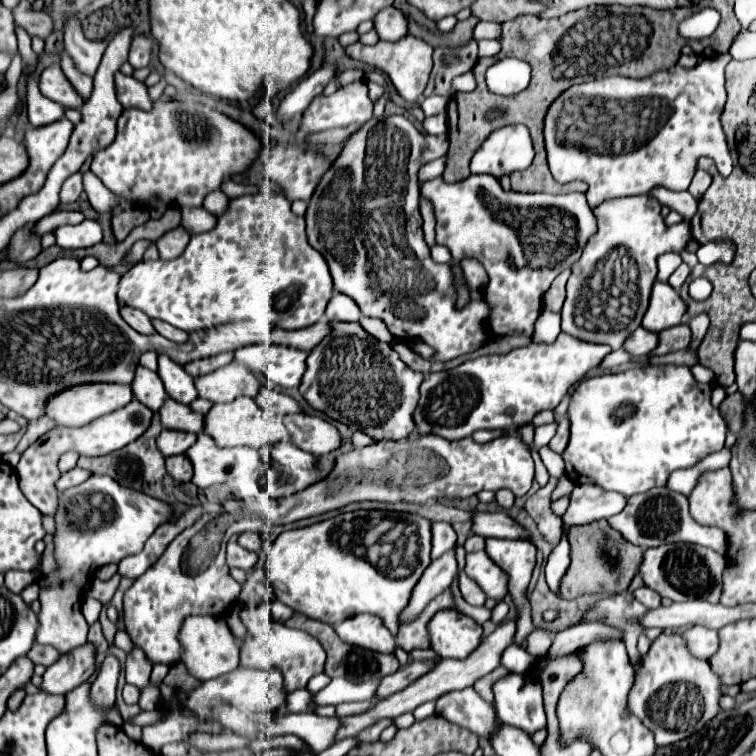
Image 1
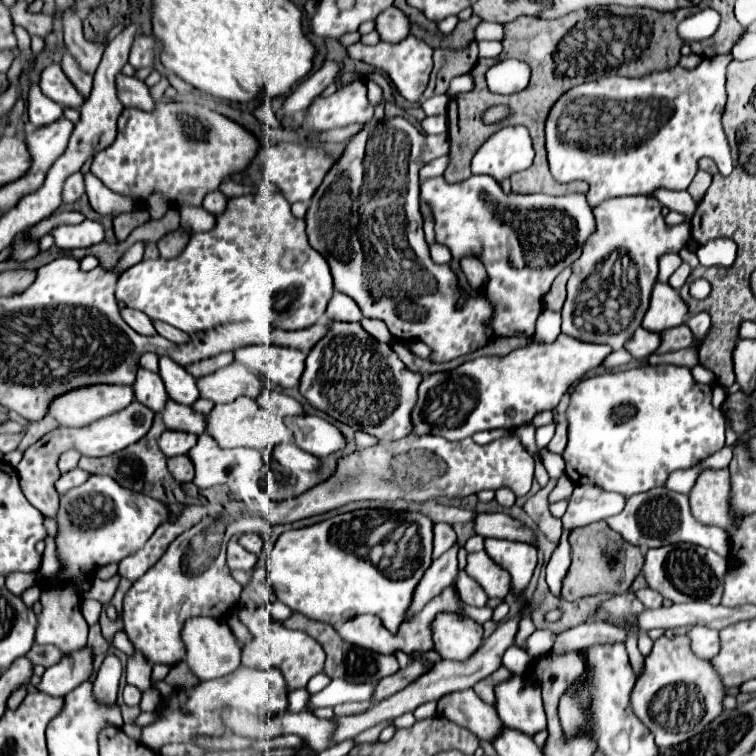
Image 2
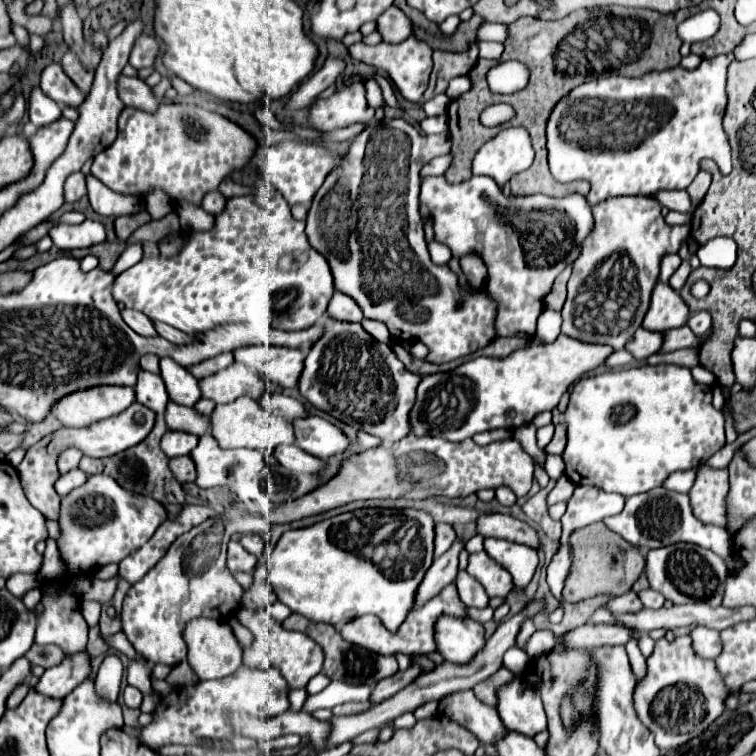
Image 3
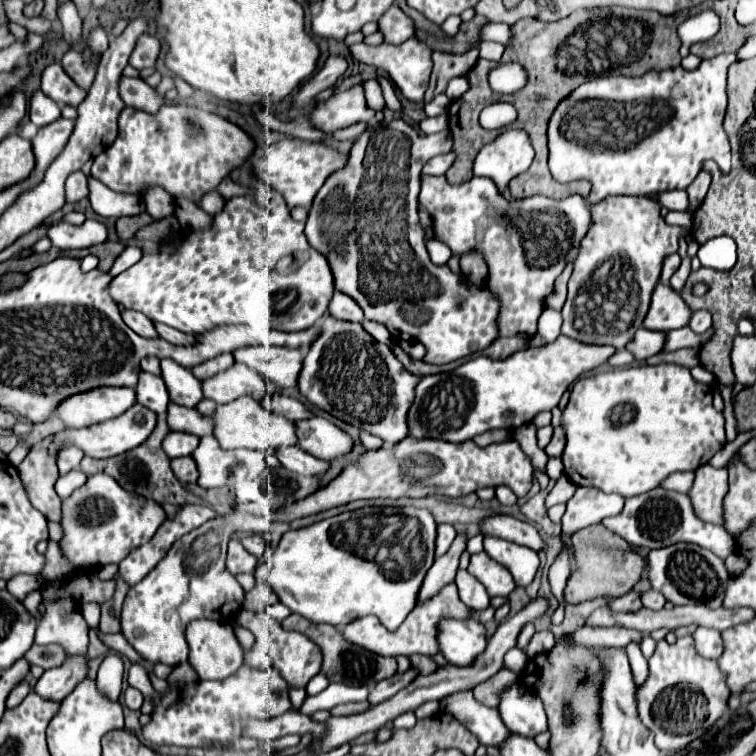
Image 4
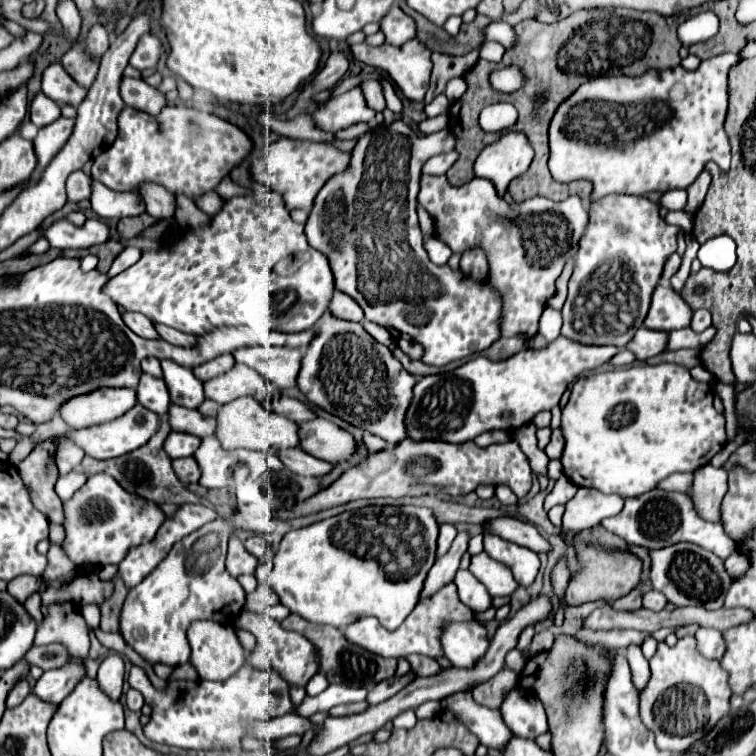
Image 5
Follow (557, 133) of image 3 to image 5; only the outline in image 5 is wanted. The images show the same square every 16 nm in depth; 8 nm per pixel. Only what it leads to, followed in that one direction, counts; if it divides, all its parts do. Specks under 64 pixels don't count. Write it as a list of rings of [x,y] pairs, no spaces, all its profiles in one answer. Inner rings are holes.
[[[720,54],[708,60],[702,60],[700,68],[696,70],[684,70],[682,66],[670,68],[670,70],[648,70],[642,76],[630,78],[630,76],[600,76],[594,78],[586,84],[582,84],[578,90],[574,90],[574,94],[564,100],[564,104],[560,104],[560,108],[554,112],[552,120],[550,120],[550,128],[548,128],[548,140],[550,140],[550,174],[554,176],[554,180],[558,182],[572,182],[572,180],[590,180],[592,182],[592,194],[590,194],[590,202],[596,202],[608,194],[648,194],[648,192],[666,192],[666,190],[674,190],[674,188],[688,188],[696,176],[704,170],[704,164],[708,160],[714,160],[720,170],[730,170],[730,144],[728,144],[728,136],[724,132],[724,118],[726,118],[726,110],[728,110],[728,70],[730,66],[734,66],[736,62],[740,62],[740,58],[736,54]]]

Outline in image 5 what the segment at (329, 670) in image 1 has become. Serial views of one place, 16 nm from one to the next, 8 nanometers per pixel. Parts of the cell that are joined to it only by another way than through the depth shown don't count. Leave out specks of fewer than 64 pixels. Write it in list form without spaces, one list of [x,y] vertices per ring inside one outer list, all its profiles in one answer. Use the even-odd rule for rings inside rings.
[[[288,616],[286,620],[282,620],[282,628],[300,632],[310,642],[314,642],[314,646],[320,650],[320,658],[322,658],[320,672],[324,672],[332,684],[342,682],[348,686],[366,686],[366,684],[374,684],[374,682],[394,676],[394,670],[398,664],[396,658],[380,658],[356,644],[350,644],[348,640],[344,640],[344,634],[338,628],[322,626],[322,624],[308,624],[308,620],[304,620],[302,616]]]

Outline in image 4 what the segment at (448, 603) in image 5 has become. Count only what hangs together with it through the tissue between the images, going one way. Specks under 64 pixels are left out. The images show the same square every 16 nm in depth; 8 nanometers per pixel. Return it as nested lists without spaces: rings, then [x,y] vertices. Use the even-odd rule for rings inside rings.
[[[448,584],[448,588],[442,588],[436,598],[432,598],[430,602],[424,602],[422,606],[414,608],[412,614],[408,614],[408,618],[404,620],[404,624],[396,630],[396,632],[388,632],[380,620],[376,616],[362,616],[346,626],[342,626],[342,636],[344,640],[356,644],[356,646],[362,646],[370,652],[376,652],[380,656],[398,656],[398,654],[404,654],[404,656],[410,656],[410,654],[438,654],[438,644],[436,644],[436,624],[440,618],[444,616],[452,616],[456,620],[466,620],[470,618],[470,612],[468,608],[462,604],[462,600],[458,598],[458,592],[456,592],[456,584]]]

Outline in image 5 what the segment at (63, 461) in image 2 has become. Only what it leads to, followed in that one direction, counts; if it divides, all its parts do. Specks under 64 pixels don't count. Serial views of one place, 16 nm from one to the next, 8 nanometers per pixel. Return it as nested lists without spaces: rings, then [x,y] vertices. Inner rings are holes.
[[[66,442],[56,454],[56,466],[60,474],[68,474],[80,466],[82,458],[84,458],[84,452],[80,452],[80,448],[74,446],[72,442]]]

